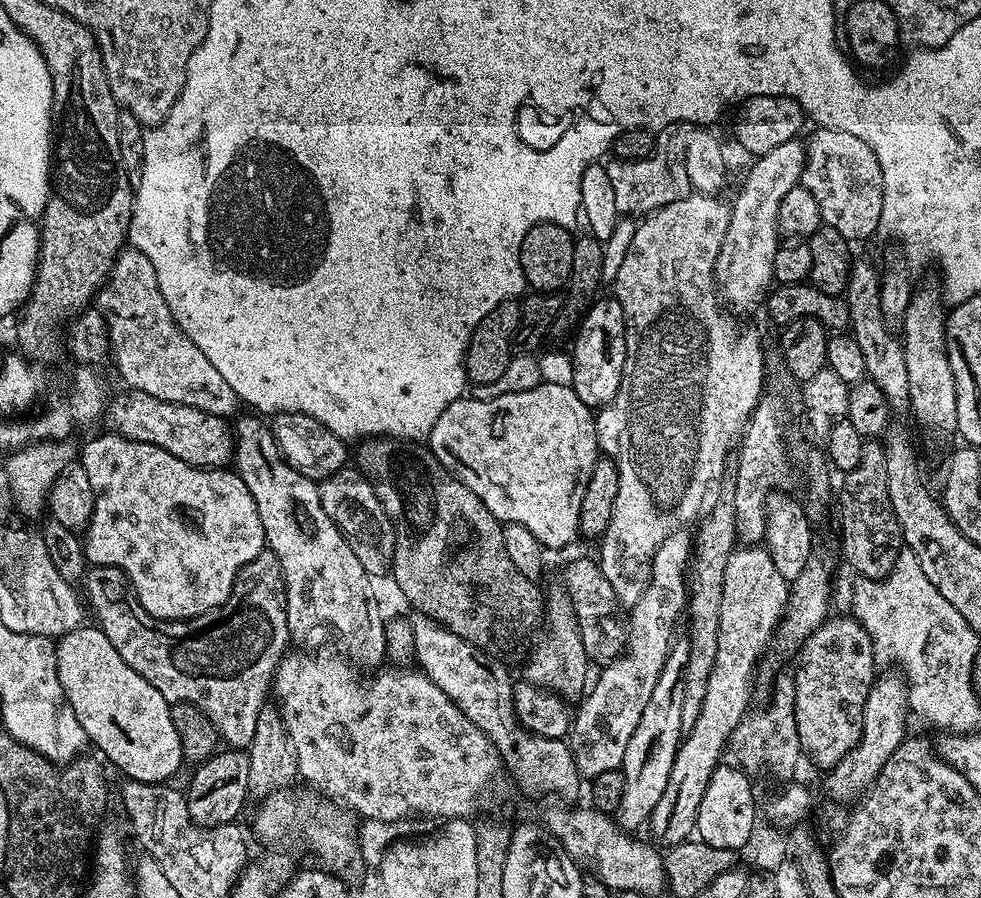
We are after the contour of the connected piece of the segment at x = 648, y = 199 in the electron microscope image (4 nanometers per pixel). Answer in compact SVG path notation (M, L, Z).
M676 126L659 133L656 149L641 160L616 160L607 163L606 170L613 185L616 208L621 215L628 218L643 218L649 212L656 212L670 202L686 198L693 186L686 172L686 132Z

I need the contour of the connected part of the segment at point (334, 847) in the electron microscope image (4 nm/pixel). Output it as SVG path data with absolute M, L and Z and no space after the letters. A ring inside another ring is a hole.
M281 790L278 792L273 792L271 796L267 797L263 801L264 804L260 808L260 813L257 814L256 816L256 836L258 839L261 840L262 843L264 844L276 844L279 842L279 840L288 840L291 838L291 836L300 836L300 840L302 843L305 844L306 847L309 848L310 851L313 852L314 855L317 856L318 859L321 860L323 867L328 870L340 870L336 868L344 868L347 866L348 863L351 862L353 859L354 861L357 859L358 856L358 839L357 839L357 825L353 822L352 825L352 820L353 817L349 815L347 811L341 805L323 797L320 795L319 792L315 790L303 790L304 792L292 792L293 790Z

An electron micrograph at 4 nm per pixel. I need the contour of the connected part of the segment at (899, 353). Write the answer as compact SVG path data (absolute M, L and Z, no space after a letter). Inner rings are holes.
M857 259L852 266L852 274L848 278L846 301L851 318L850 334L858 342L864 355L867 375L876 383L878 390L886 394L888 407L893 410L909 407L910 378L906 378L906 354L901 337L892 333L893 325L882 310L880 297L881 273L872 264Z

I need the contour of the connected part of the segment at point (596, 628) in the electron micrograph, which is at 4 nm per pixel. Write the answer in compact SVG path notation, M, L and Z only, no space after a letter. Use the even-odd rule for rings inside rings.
M592 557L578 558L570 563L566 570L566 578L562 580L565 588L570 594L570 600L574 605L574 612L577 618L578 630L581 632L582 644L585 646L585 652L589 661L598 662L597 665L603 666L615 660L626 648L626 628L619 624L620 616L617 613L620 610L620 603L616 591L610 585L610 580L602 574L599 563Z

